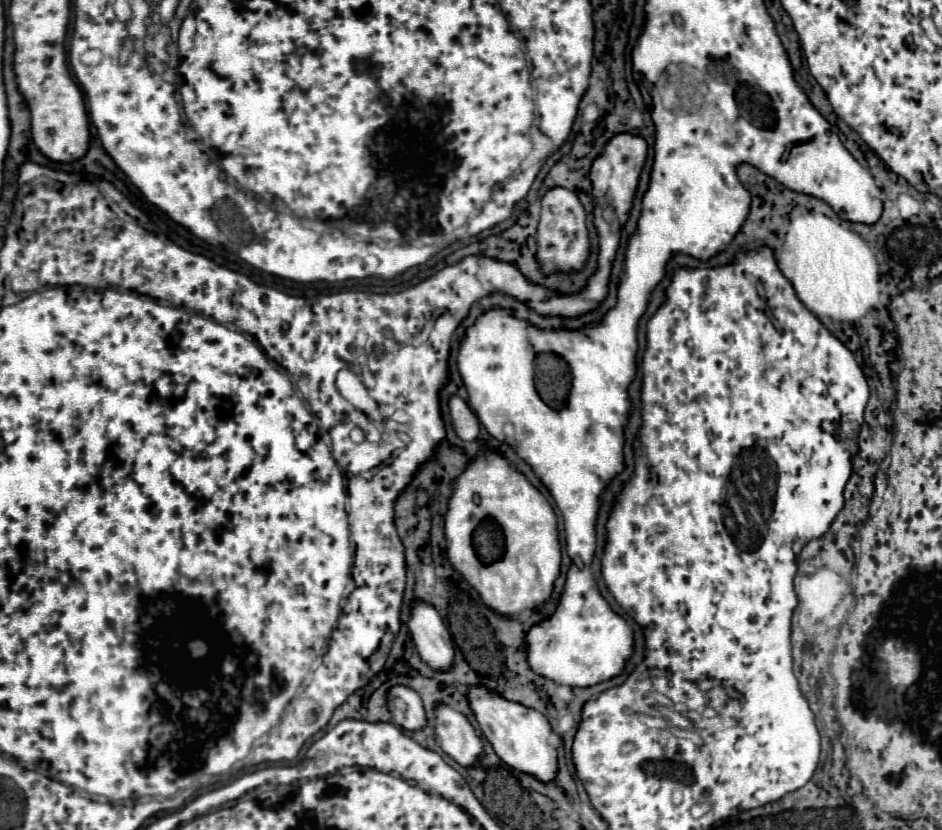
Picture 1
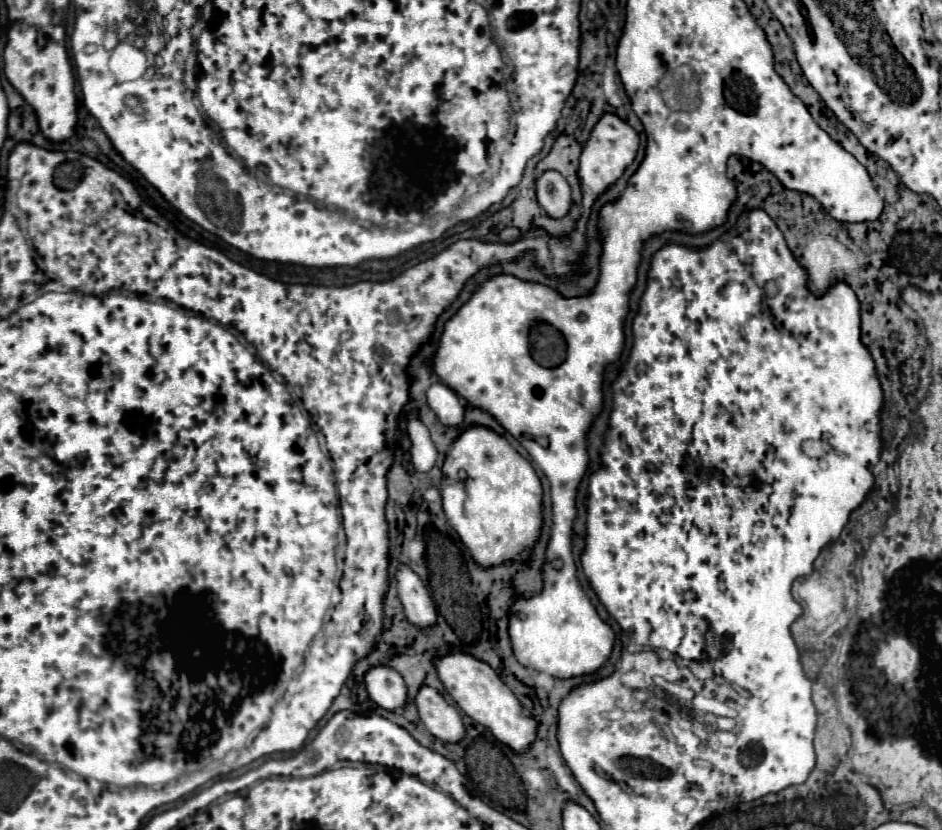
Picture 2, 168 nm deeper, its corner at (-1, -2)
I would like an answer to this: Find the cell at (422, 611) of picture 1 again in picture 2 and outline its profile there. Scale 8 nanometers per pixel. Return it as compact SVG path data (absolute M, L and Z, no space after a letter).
M399 564L395 580L397 580L397 594L409 622L419 628L431 626L431 622L435 622L435 604L431 602L431 596L427 594L427 588L423 586L421 578L409 566Z

